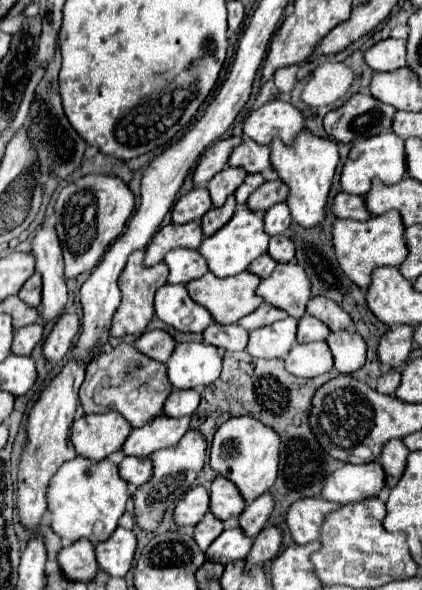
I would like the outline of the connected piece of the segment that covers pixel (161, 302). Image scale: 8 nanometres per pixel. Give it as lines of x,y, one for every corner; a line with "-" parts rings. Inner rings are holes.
166,283
156,291
154,301
156,315
170,327
178,331
194,331
202,333
208,323
212,321
212,315
202,305
194,303
188,295
186,285
172,285

